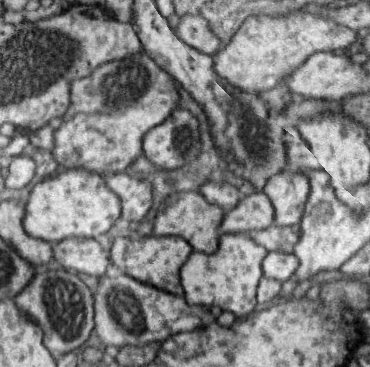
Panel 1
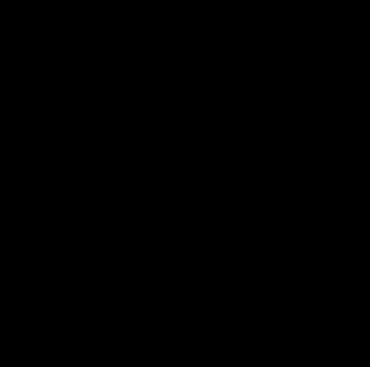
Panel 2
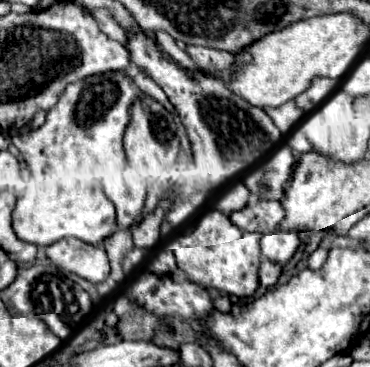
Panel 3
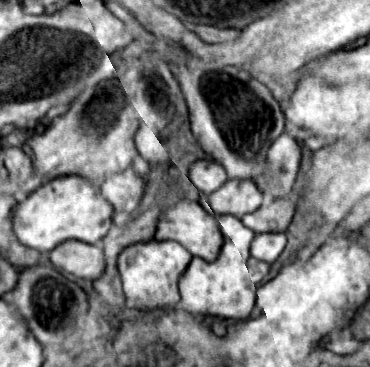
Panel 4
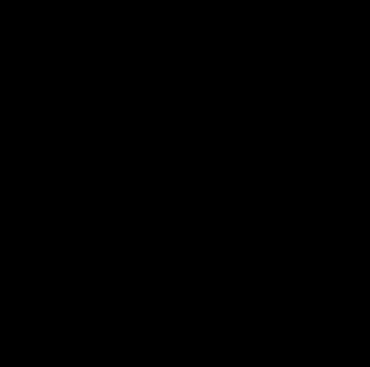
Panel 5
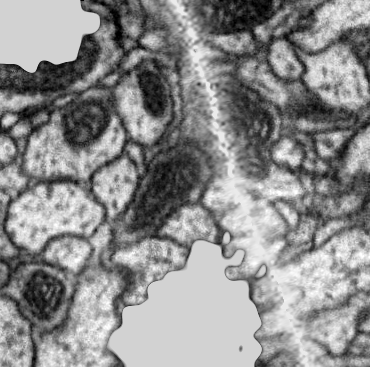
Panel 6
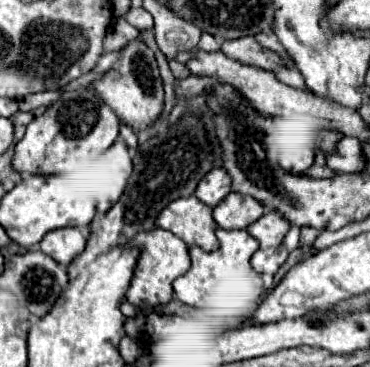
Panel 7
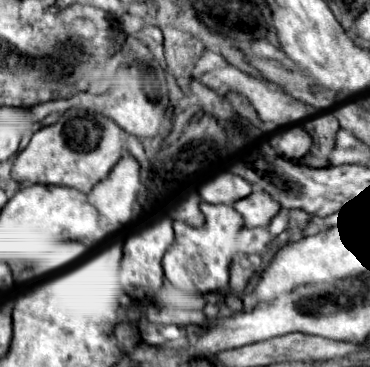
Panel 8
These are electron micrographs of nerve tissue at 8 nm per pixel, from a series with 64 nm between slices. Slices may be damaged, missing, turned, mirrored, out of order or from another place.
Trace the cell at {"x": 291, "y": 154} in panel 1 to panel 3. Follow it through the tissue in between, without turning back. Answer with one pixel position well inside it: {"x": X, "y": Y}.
{"x": 297, "y": 143}

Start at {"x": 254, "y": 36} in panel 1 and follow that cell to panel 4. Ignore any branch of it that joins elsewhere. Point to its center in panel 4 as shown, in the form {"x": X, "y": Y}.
{"x": 318, "y": 24}

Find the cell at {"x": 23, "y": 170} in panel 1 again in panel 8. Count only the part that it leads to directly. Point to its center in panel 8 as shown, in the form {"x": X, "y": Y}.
{"x": 2, "y": 142}

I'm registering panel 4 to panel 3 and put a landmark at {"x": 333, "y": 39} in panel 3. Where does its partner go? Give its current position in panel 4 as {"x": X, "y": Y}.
{"x": 332, "y": 10}

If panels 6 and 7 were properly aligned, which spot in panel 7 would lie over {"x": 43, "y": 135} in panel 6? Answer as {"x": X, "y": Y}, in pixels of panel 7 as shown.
{"x": 40, "y": 127}

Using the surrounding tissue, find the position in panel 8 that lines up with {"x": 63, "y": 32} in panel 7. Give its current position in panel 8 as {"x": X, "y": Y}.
{"x": 71, "y": 45}

